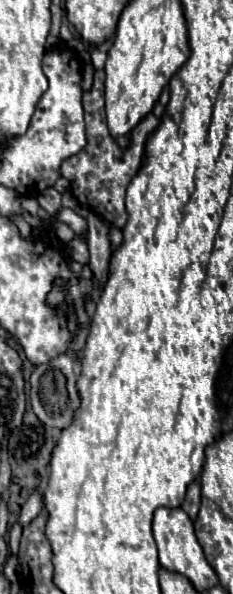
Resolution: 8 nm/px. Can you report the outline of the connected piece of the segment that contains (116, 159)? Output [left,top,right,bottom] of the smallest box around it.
[62,70,160,230]

